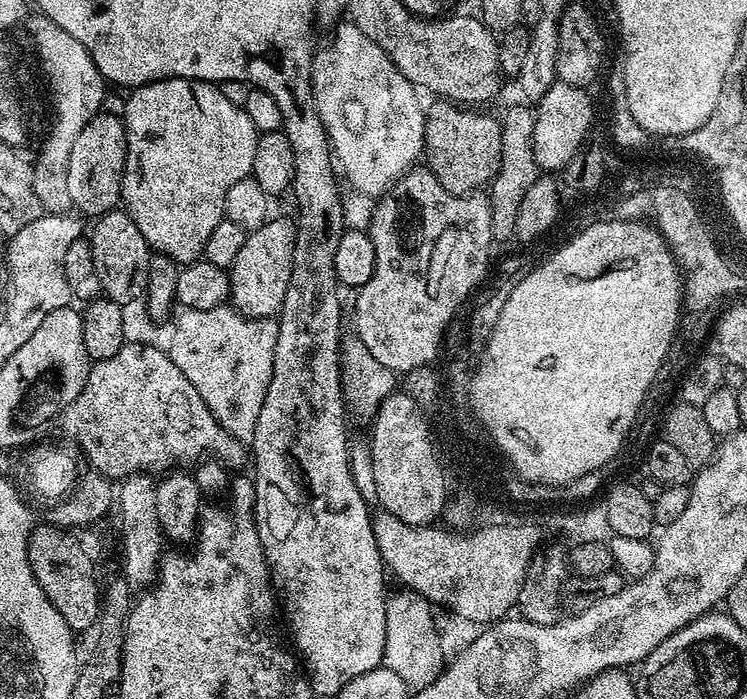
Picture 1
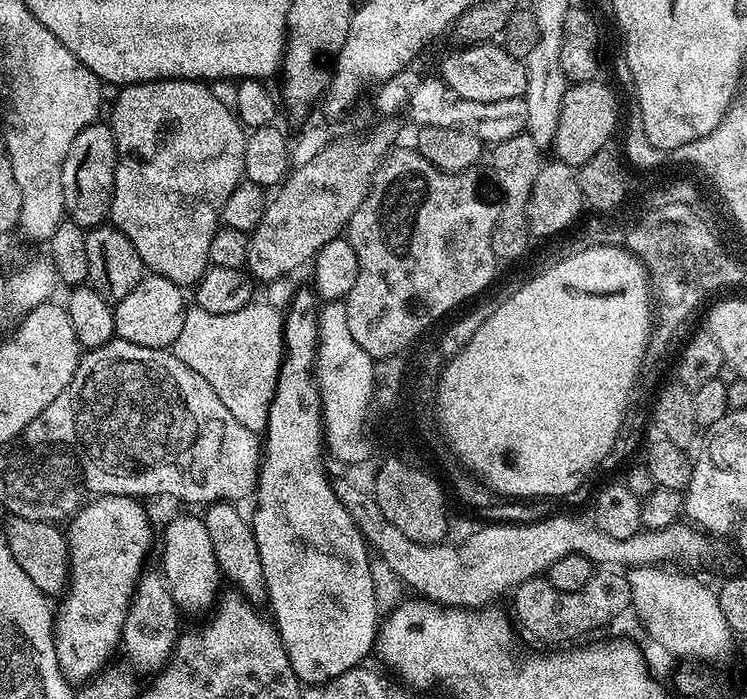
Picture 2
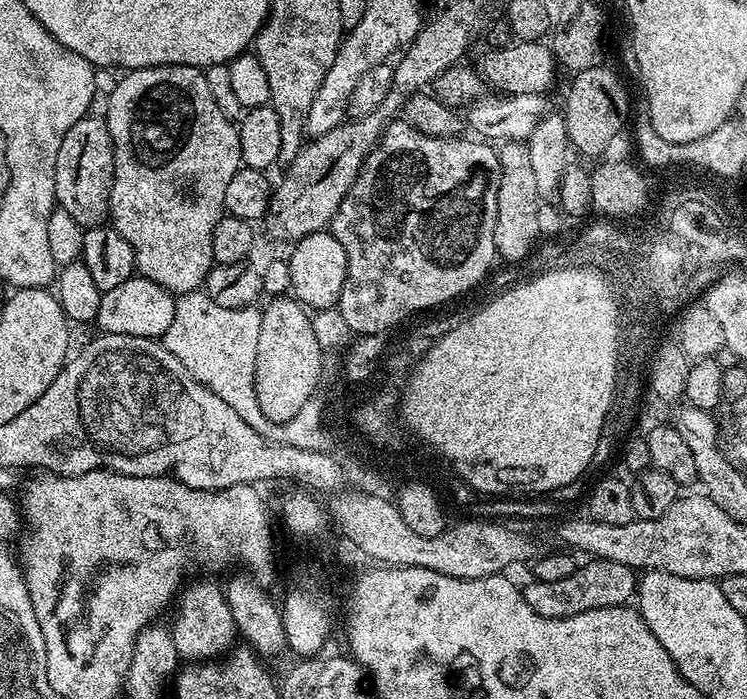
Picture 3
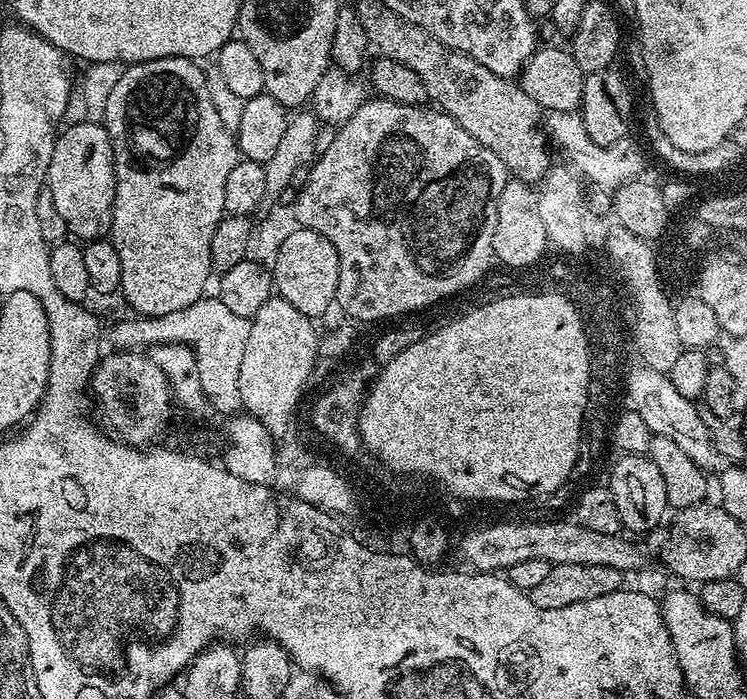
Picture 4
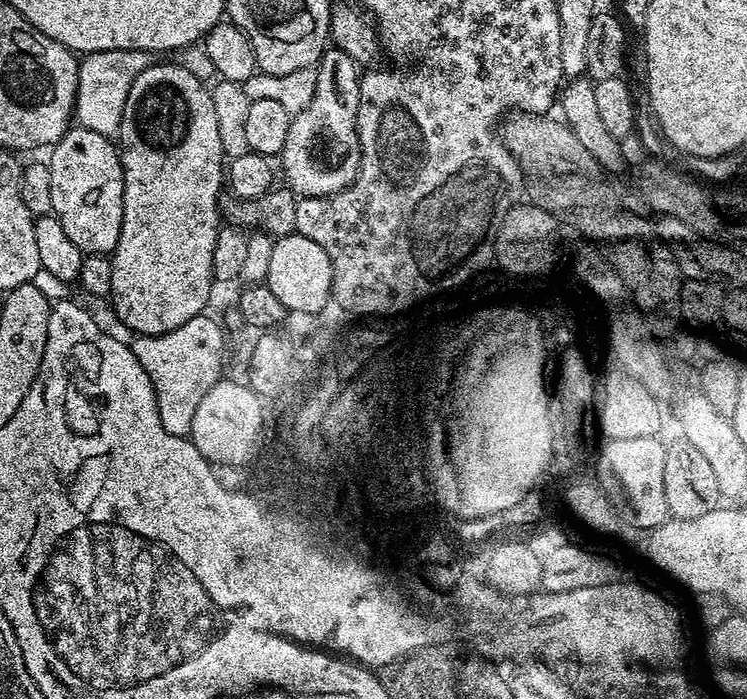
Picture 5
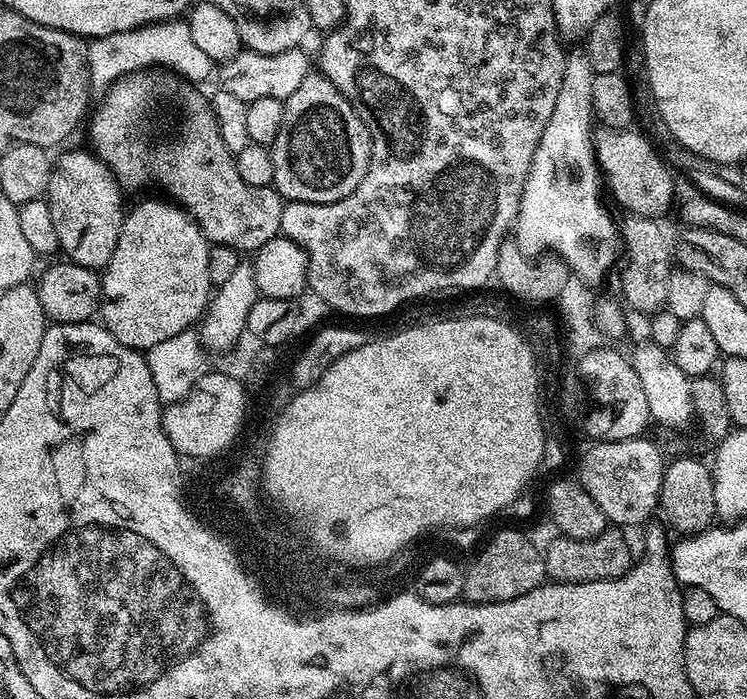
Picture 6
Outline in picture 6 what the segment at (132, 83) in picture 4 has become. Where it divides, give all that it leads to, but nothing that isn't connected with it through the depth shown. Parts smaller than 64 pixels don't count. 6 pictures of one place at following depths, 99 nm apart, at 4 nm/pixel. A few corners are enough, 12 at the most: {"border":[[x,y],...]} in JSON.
{"border":[[171,199],[127,209],[98,309],[122,346],[191,329],[210,247]]}

